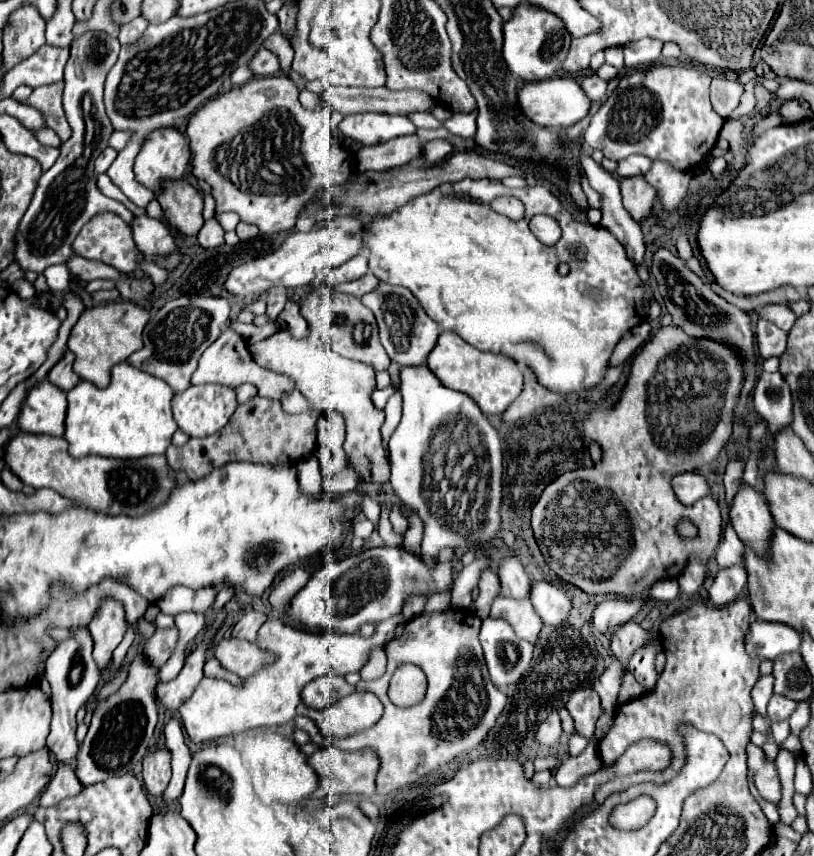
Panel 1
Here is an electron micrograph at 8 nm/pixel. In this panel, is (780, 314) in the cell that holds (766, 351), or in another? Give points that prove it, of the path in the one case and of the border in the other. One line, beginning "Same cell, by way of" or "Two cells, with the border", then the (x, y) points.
Two cells, with the border (759, 318), (766, 318), (768, 321), (774, 322), (780, 329), (782, 329), (782, 331), (785, 331), (788, 334)

